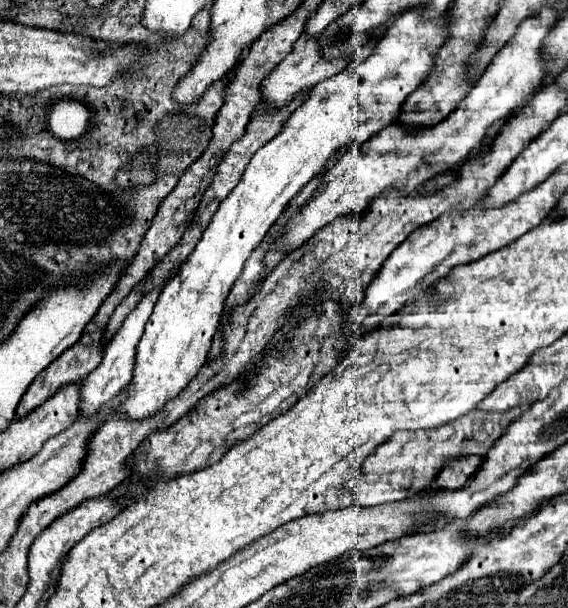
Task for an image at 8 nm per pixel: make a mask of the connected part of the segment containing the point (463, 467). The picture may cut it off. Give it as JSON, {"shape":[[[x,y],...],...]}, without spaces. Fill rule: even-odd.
{"shape":[[[465,456],[461,460],[447,460],[445,468],[441,470],[441,474],[435,478],[431,486],[445,488],[445,490],[461,490],[479,470],[481,462],[483,462],[481,456]]]}

